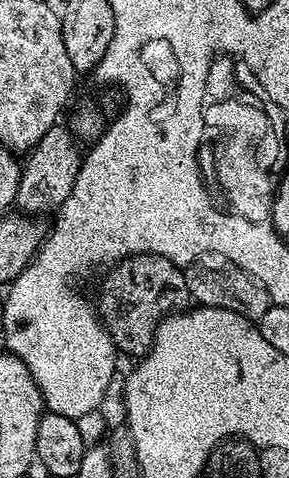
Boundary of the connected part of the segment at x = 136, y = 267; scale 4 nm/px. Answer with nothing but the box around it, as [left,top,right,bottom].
[97,256,192,358]

